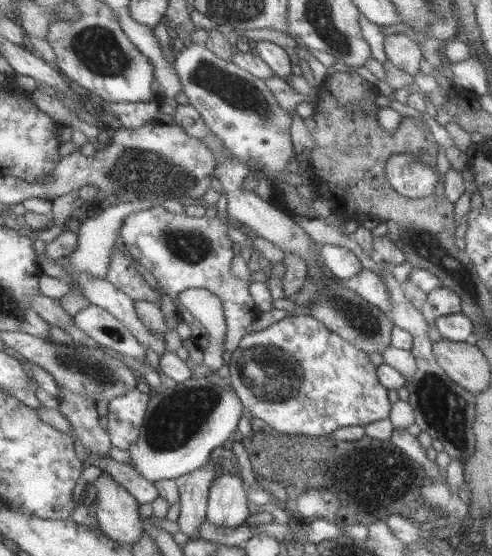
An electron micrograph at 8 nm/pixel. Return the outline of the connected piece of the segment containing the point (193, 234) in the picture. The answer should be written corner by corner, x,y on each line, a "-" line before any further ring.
152,207
126,215
119,229
119,241
134,261
154,277
176,307
178,319
185,321
191,331
191,339
203,349
208,344
207,329
177,300
179,294
189,288
204,289
216,295
224,311
225,335
223,349
233,352
244,334
252,332
252,323
259,315
248,285
230,277
229,268
233,258
232,246
226,228
236,226
230,220
221,222
217,217
194,218
186,213
172,214
162,207

